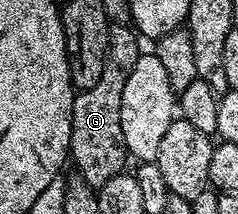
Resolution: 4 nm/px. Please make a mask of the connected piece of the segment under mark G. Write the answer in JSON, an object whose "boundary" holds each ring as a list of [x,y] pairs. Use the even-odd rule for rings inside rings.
{"boundary":[[[111,26],[108,53],[104,61],[104,73],[100,73],[100,81],[96,81],[96,85],[92,85],[92,89],[78,91],[74,96],[69,158],[72,163],[78,166],[75,167],[77,174],[82,175],[84,181],[88,181],[88,185],[92,185],[96,189],[108,181],[112,181],[112,177],[123,174],[125,167],[122,166],[125,165],[126,159],[128,160],[128,152],[124,145],[124,133],[120,129],[120,97],[124,94],[124,81],[128,81],[128,76],[132,73],[140,54],[138,42],[140,39],[133,26]]]}

